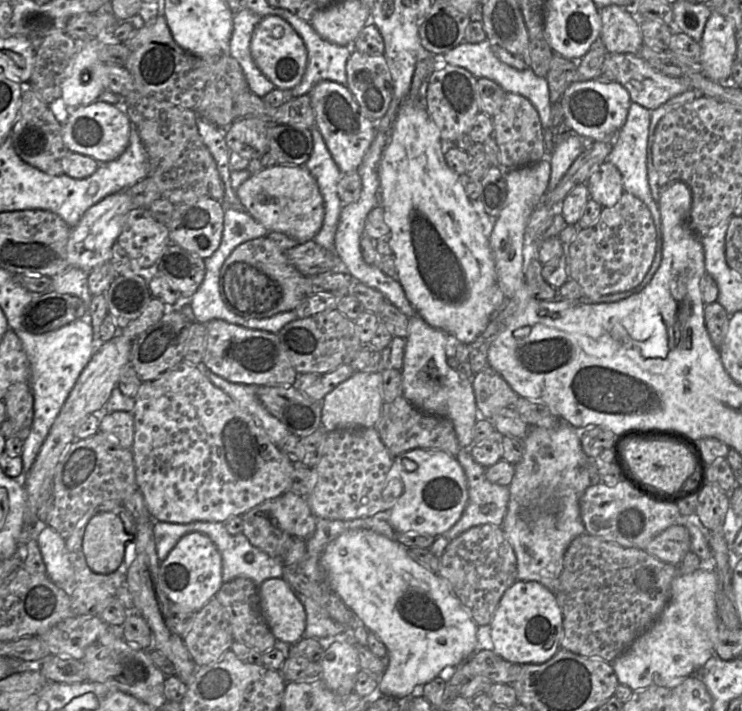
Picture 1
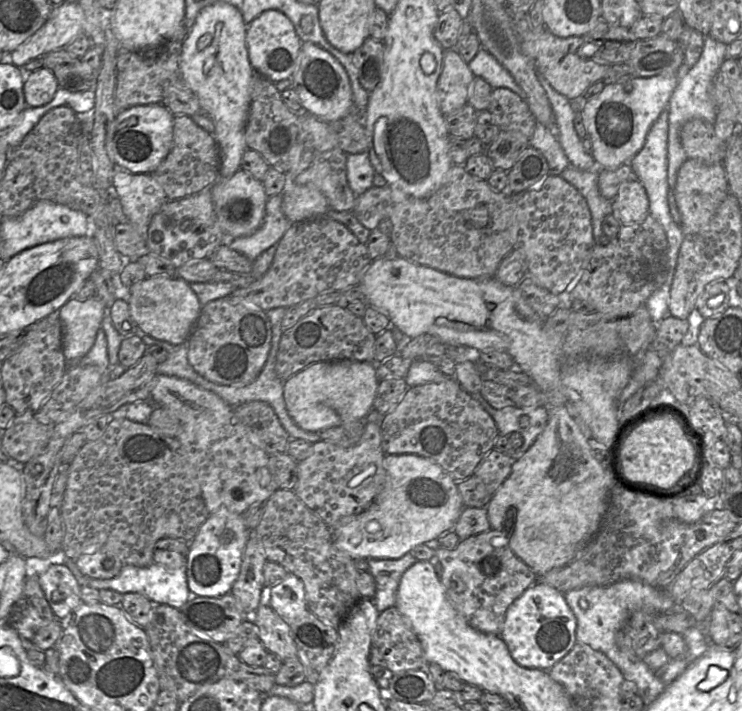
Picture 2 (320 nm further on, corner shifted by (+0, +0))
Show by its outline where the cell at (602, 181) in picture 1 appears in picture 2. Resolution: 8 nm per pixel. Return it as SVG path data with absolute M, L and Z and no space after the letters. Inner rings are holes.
M637 178L621 184L617 195L612 200L612 215L622 225L640 223L650 215L646 189Z

